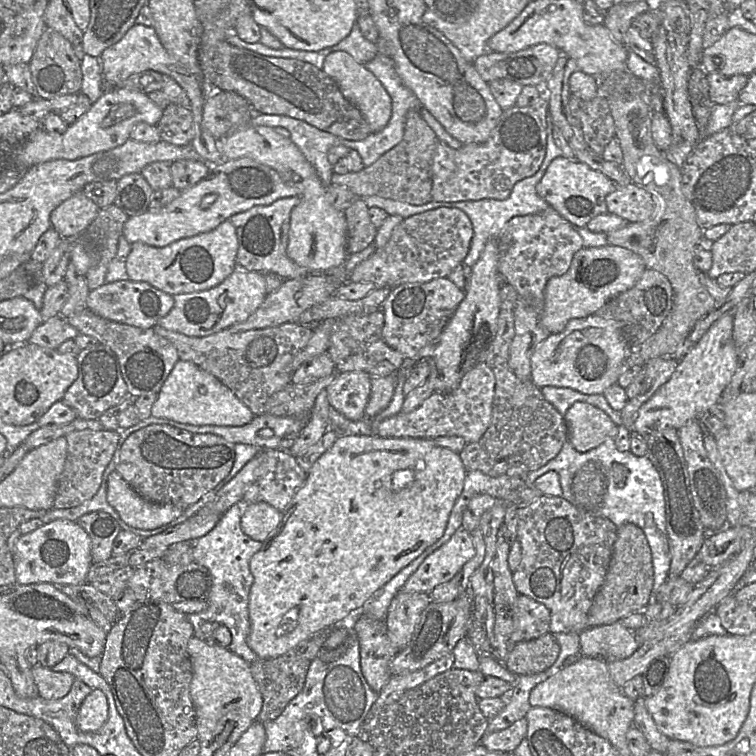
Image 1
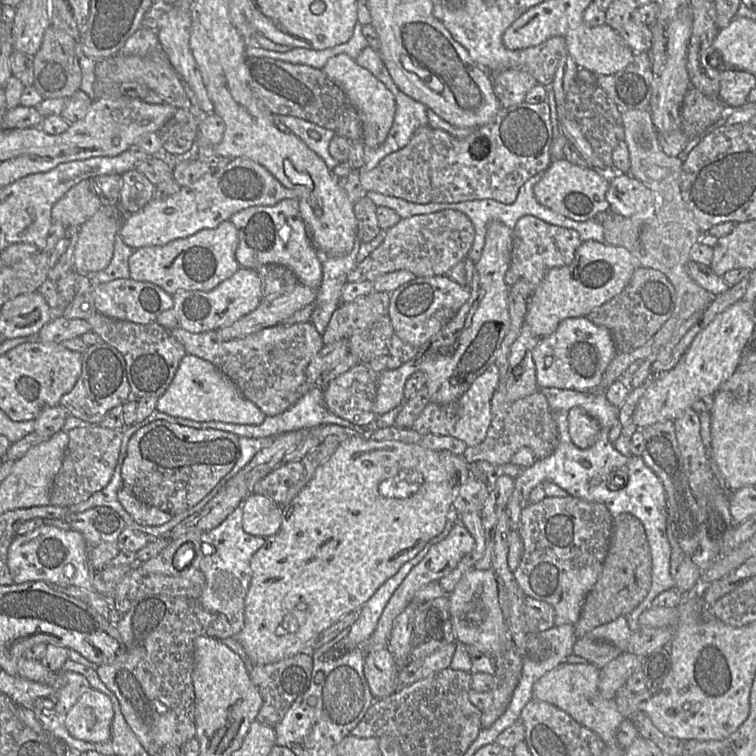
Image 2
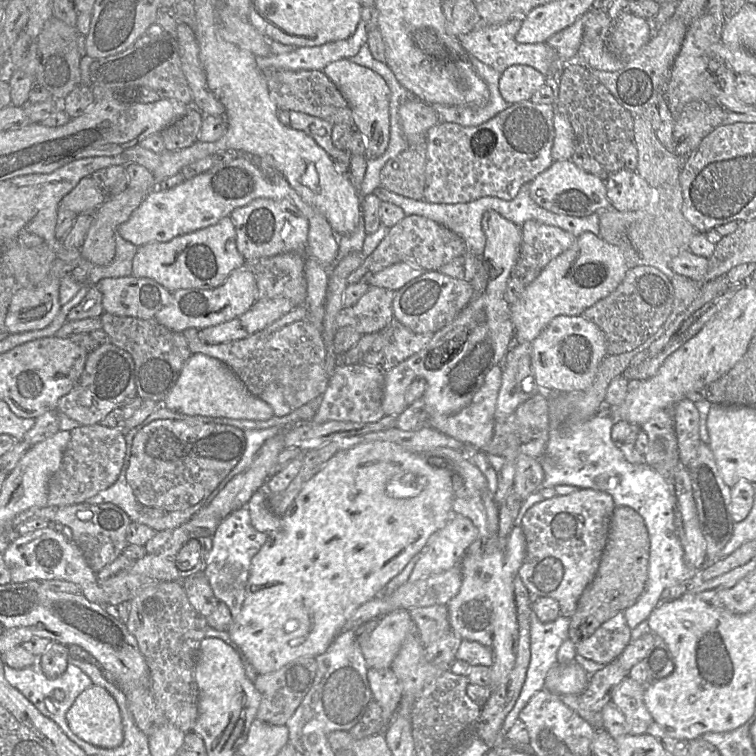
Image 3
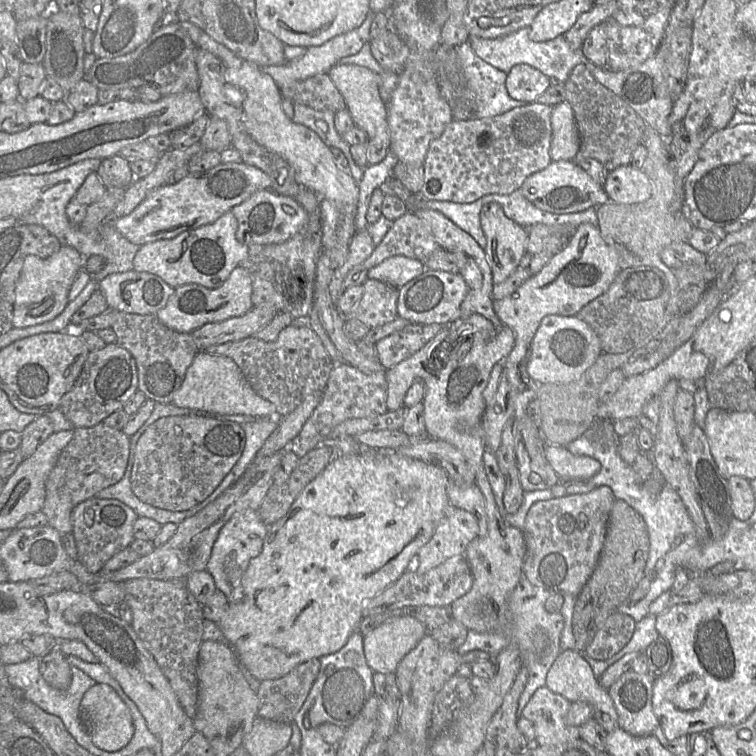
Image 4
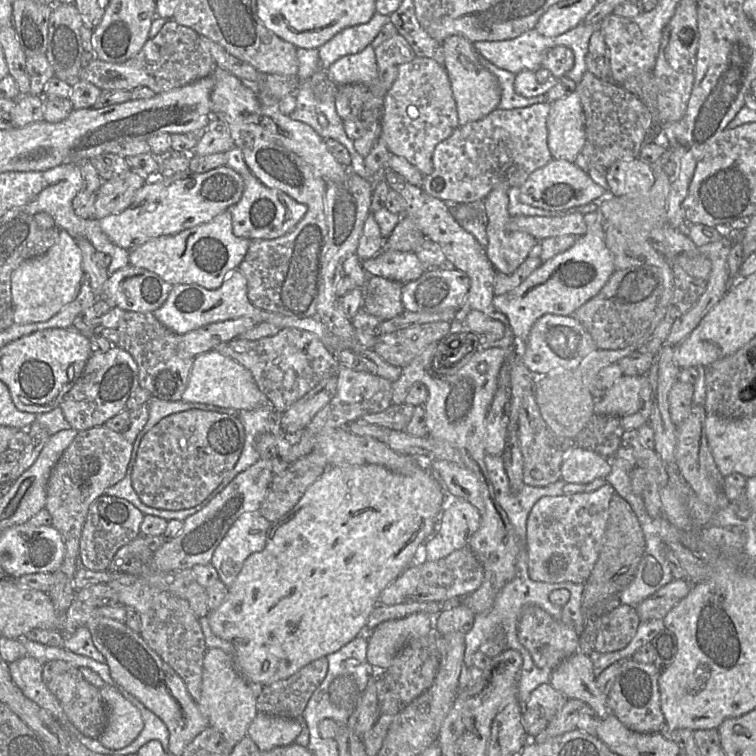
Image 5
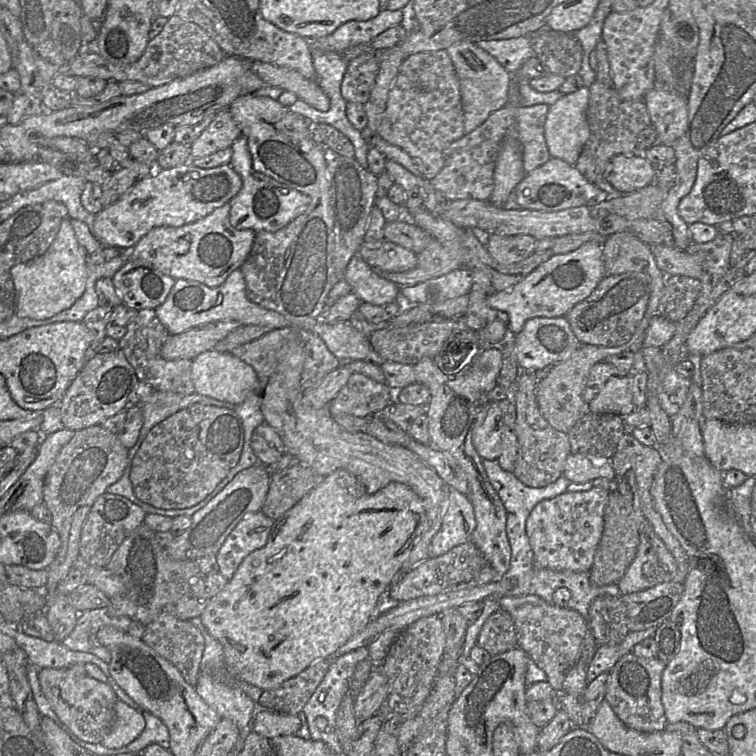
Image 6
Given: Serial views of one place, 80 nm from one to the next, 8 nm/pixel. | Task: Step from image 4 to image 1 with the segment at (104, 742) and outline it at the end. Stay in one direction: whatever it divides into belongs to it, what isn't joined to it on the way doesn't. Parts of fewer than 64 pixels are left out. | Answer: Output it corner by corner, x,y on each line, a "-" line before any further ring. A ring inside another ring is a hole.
93,689
83,700
76,717
76,726
82,732
100,729
108,718
108,701
99,689

